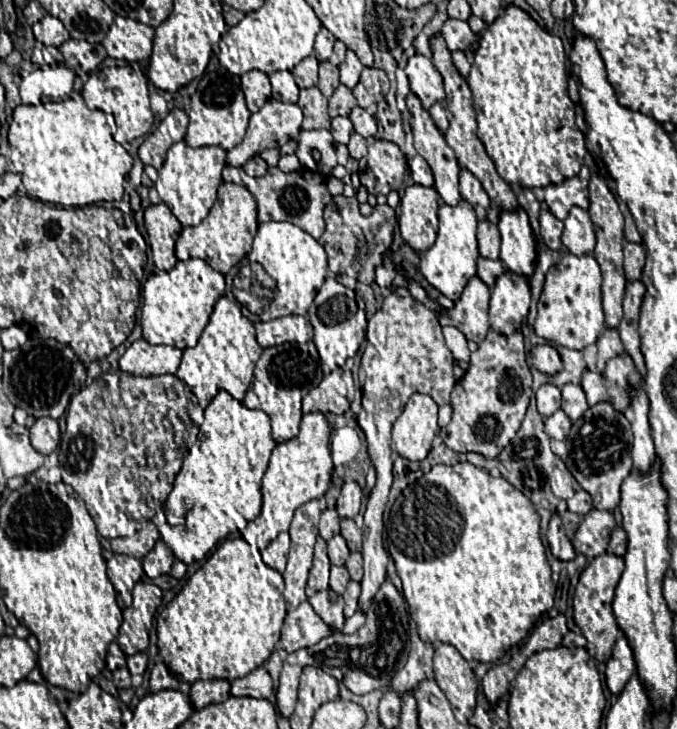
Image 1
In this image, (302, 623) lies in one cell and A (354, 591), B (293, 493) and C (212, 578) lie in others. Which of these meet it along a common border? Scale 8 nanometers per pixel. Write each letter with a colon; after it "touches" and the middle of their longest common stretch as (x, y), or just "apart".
A: apart
B: apart
C: touches (282, 625)

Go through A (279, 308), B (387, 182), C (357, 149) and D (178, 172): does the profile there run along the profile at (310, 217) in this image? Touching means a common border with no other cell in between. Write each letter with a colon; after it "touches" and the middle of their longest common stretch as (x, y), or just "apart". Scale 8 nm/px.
A: touches (292, 224)
B: apart
C: apart
D: touches (221, 173)

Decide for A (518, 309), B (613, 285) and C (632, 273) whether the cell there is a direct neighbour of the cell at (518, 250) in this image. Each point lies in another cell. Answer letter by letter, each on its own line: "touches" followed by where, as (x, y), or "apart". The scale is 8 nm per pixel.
A: touches (516, 274)
B: apart
C: apart

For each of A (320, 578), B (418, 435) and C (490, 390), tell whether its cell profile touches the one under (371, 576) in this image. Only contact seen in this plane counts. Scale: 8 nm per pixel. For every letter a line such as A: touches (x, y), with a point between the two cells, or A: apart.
A: apart
B: touches (402, 412)
C: touches (451, 392)

